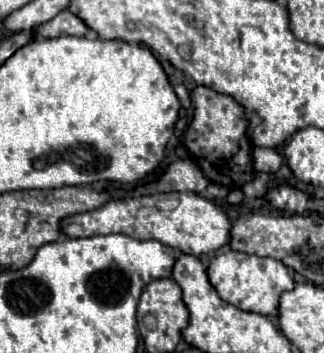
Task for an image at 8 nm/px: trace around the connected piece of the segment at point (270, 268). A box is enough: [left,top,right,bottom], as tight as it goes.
[208,249,294,317]

